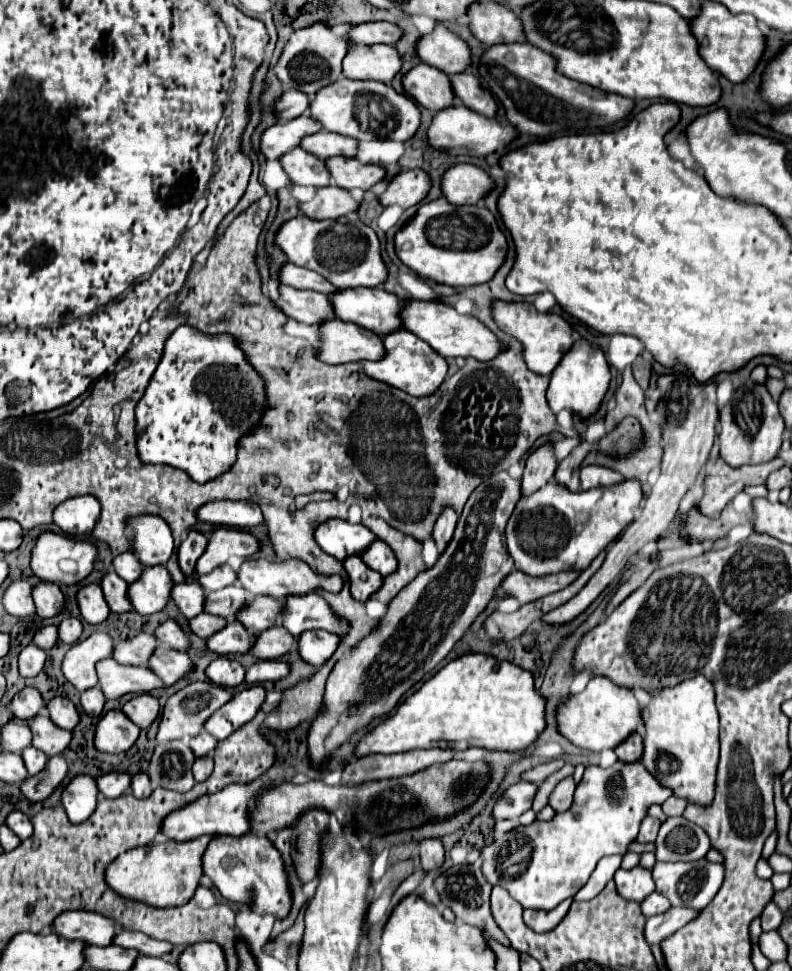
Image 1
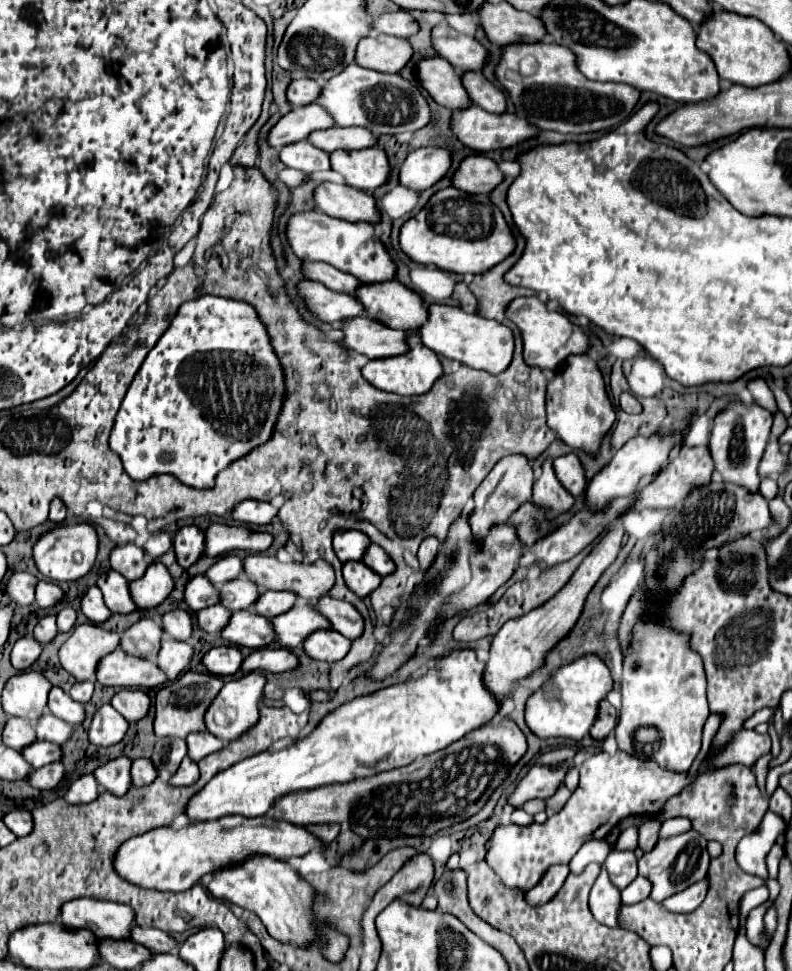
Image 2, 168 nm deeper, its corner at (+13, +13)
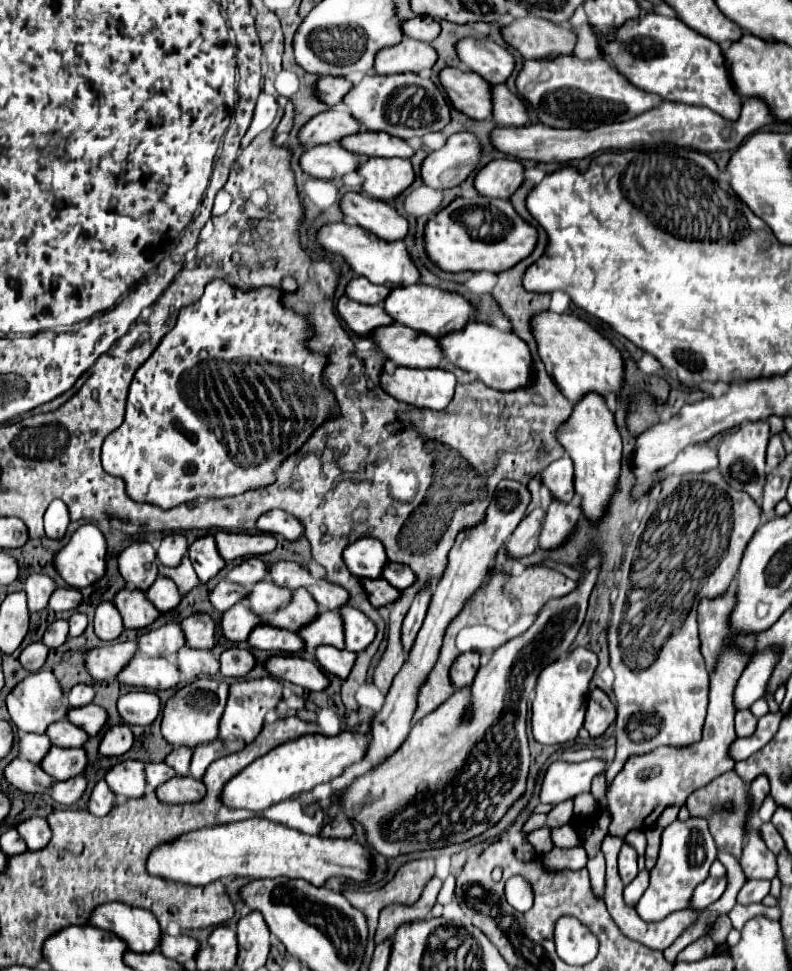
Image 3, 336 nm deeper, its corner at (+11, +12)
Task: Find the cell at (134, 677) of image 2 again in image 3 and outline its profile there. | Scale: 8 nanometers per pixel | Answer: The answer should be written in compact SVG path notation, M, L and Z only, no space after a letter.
M137 655L119 675L117 681L139 687L139 689L173 689L181 681L181 671L175 663L167 659L151 659L145 655Z

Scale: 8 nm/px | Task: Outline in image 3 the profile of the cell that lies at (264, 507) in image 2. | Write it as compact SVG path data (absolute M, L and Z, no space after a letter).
M267 511L259 517L257 529L271 533L271 535L281 535L287 541L297 541L303 535L303 525L297 517L285 513L285 511Z

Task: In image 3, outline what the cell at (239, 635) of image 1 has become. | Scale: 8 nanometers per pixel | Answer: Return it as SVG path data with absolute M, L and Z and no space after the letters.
M259 625L257 629L253 629L253 633L249 635L249 645L271 653L299 653L305 649L305 643L297 633L289 633L287 629L277 629L273 625Z

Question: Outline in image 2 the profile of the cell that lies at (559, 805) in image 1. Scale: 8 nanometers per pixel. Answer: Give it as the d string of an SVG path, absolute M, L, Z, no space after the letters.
M559 784L557 790L545 800L545 812L547 812L547 816L553 816L555 812L559 812L559 808L563 808L563 804L569 800L569 796L571 796L569 788L565 784Z

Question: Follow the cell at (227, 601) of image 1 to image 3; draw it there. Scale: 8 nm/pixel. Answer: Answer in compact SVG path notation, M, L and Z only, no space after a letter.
M259 581L257 585L251 587L249 597L245 599L247 605L255 613L261 615L273 615L275 611L281 609L281 605L287 605L291 601L291 591L277 587L273 581Z

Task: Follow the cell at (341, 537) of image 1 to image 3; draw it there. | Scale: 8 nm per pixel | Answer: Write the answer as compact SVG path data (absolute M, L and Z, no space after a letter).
M363 537L353 545L349 545L343 553L343 559L349 571L363 579L379 579L387 563L383 545L371 537Z

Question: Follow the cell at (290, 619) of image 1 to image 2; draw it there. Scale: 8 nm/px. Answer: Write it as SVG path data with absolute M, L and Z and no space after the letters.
M329 594L321 596L313 608L337 630L341 632L343 636L347 636L349 640L353 640L355 636L361 636L363 632L363 618L361 614L349 604L349 602L343 602L343 600L335 600L331 598Z

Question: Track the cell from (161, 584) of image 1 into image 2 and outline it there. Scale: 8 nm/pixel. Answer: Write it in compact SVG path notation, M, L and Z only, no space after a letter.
M153 562L147 566L145 574L139 580L129 582L131 598L139 608L155 608L159 606L169 592L173 590L173 578L169 570L161 562Z

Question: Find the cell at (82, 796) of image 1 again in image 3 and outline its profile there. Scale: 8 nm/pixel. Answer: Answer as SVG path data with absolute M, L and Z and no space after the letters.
M99 781L89 799L89 813L105 817L115 807L115 793L107 787L105 781Z

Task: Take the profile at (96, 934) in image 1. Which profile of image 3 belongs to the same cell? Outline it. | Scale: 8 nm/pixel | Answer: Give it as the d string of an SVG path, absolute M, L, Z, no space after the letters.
M125 903L99 905L93 911L91 925L111 929L113 933L125 937L129 949L135 953L155 951L163 937L163 929L151 911Z

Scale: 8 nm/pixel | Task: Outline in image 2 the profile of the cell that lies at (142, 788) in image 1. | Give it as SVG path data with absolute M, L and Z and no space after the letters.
M147 758L133 760L133 764L131 764L131 784L133 786L145 786L155 778L157 778L157 770L151 764L151 760L147 760Z

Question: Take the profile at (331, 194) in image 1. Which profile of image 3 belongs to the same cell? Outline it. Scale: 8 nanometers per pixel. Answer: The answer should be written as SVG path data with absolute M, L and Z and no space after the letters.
M347 193L341 201L341 209L351 221L359 223L363 229L381 237L383 241L401 241L407 237L407 219L385 201L359 193Z

